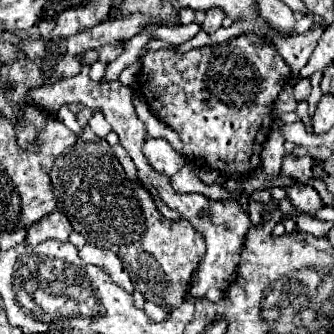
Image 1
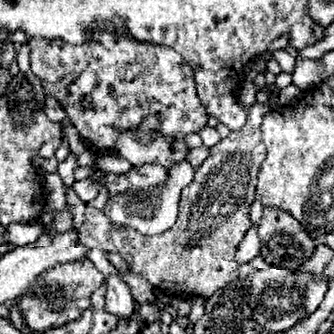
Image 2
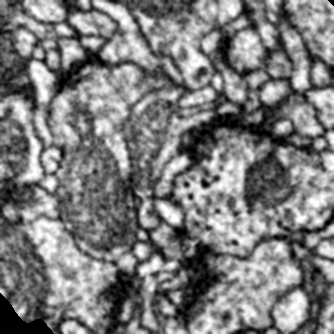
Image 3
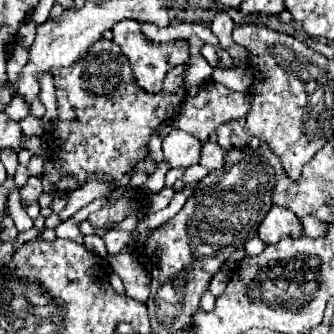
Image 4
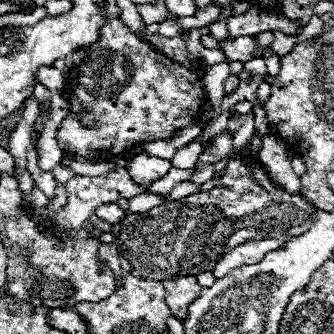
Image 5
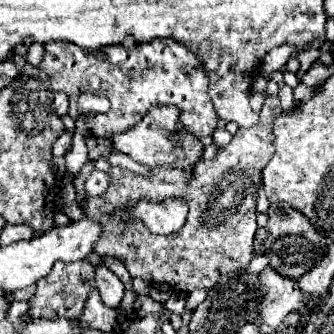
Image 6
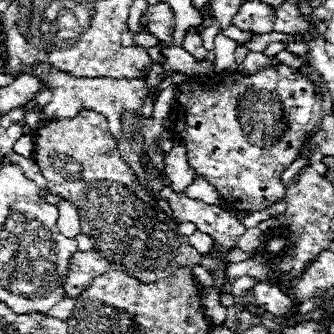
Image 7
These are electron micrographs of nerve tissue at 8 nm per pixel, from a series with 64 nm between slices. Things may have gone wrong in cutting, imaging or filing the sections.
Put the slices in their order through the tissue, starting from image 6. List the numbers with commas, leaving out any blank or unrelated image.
6, 2, 3, 7, 1, 5, 4

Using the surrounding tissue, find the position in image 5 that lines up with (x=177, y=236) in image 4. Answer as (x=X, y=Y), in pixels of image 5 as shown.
(x=227, y=201)

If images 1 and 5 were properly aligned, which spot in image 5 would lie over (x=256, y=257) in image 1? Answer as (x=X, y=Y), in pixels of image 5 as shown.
(x=282, y=115)

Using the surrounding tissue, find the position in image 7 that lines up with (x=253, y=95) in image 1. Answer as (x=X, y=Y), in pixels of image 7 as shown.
(x=253, y=94)

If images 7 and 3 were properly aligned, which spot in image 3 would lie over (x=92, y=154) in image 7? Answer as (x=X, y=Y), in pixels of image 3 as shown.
(x=109, y=115)

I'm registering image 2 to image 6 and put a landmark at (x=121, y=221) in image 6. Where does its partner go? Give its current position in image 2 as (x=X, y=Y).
(x=113, y=221)

